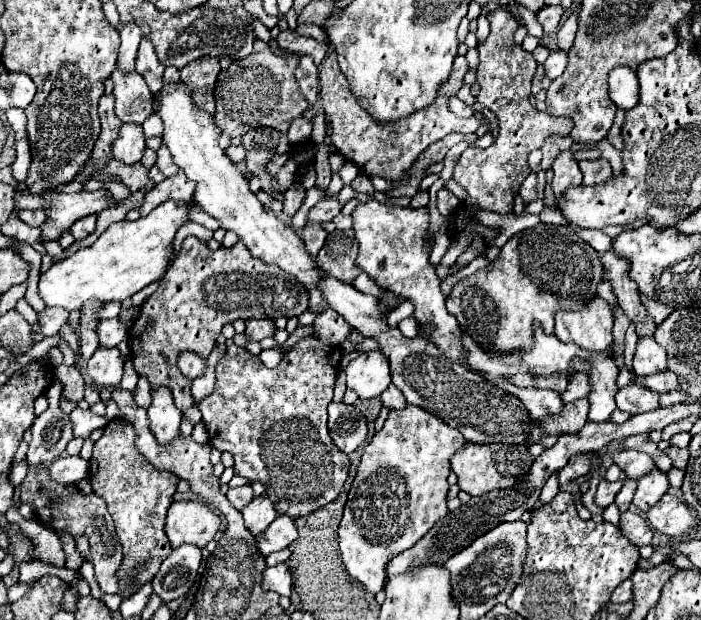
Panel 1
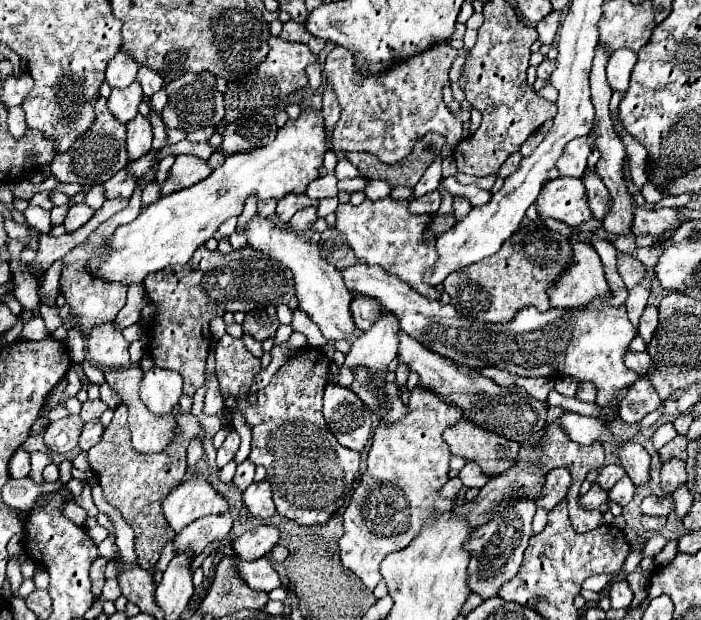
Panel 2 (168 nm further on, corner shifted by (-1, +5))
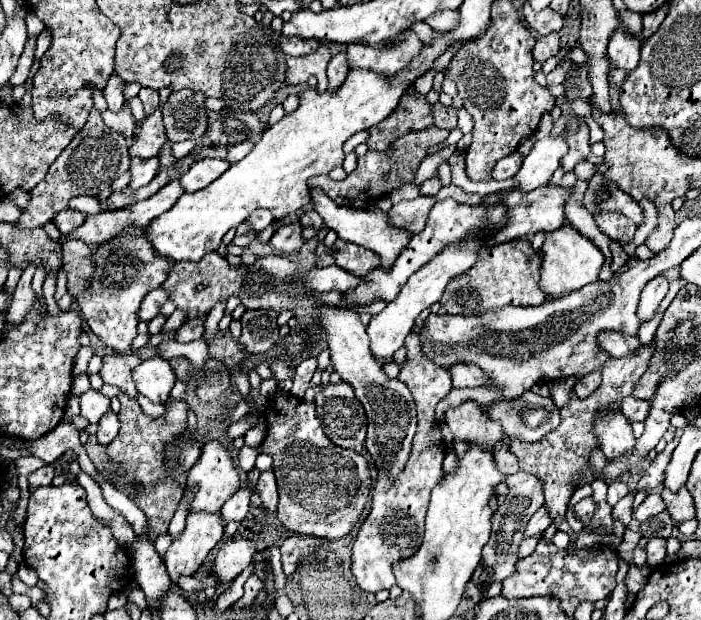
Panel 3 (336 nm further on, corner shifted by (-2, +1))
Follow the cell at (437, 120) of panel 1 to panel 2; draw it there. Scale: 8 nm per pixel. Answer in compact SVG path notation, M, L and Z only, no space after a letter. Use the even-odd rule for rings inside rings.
M447 42L427 48L407 60L401 60L379 74L365 74L355 66L351 50L335 46L325 60L325 78L335 88L341 104L341 118L333 130L335 152L371 152L385 164L403 160L415 140L425 132L437 132L449 146L463 140L463 124L443 102L443 84L449 80L449 68L457 58Z

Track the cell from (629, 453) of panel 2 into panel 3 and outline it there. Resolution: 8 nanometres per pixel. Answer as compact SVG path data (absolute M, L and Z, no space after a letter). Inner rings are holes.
M618 410L614 414L600 416L600 420L596 420L594 432L602 452L610 462L616 460L618 456L624 456L624 452L632 452L636 444L636 438L632 434L628 420Z

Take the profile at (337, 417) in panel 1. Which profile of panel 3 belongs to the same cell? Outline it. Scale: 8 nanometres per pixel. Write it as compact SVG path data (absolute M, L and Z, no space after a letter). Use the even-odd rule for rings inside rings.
M328 384L316 396L316 414L324 434L336 446L362 452L366 440L366 414L350 384Z

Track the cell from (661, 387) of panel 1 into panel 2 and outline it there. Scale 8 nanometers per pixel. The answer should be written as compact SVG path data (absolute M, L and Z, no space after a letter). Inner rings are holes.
M627 350L625 356L625 366L629 370L635 370L639 376L647 376L647 370L651 368L651 358L647 352L633 352L633 350Z

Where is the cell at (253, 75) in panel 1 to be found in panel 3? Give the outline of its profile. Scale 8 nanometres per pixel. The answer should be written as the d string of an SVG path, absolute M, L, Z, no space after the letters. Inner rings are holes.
M320 46L318 52L306 56L286 56L286 84L304 84L310 76L318 76L318 84L326 86L326 66L330 58L326 46Z

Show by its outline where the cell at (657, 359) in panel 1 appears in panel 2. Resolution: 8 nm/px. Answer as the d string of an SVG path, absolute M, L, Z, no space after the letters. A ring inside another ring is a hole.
M647 304L641 318L639 318L639 336L649 342L653 332L657 328L657 306L655 304Z

